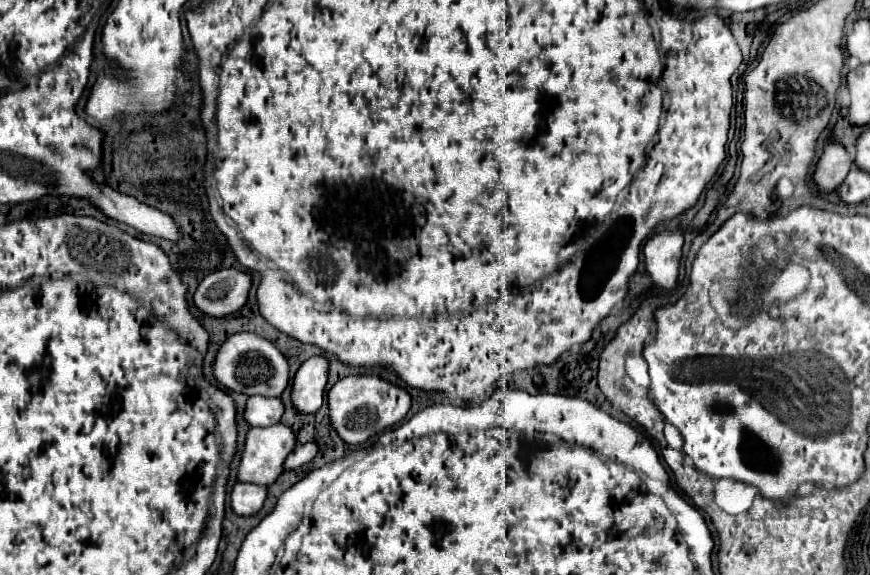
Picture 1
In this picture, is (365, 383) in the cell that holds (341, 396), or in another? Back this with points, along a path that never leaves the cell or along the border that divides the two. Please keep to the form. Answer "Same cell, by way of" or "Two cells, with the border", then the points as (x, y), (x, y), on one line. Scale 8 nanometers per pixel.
Same cell, by way of (354, 387)

